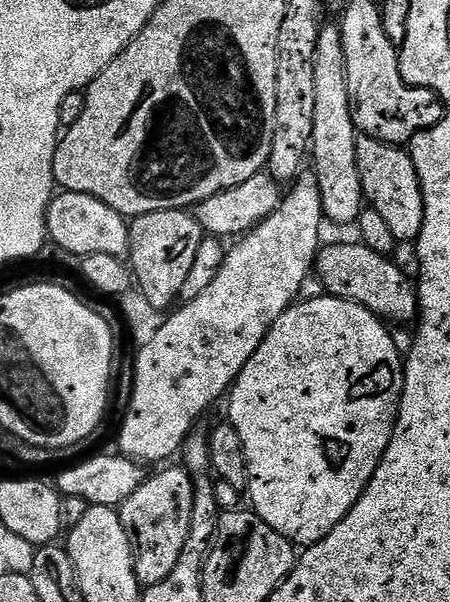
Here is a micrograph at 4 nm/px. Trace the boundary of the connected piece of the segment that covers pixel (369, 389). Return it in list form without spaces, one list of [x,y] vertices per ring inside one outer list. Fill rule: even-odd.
[[[323,296],[295,301],[294,305],[289,306],[280,316],[280,320],[276,320],[276,324],[272,324],[268,336],[264,336],[260,348],[256,348],[252,360],[248,360],[248,364],[244,364],[240,376],[228,391],[228,399],[230,398],[228,422],[229,425],[236,428],[236,432],[240,436],[248,472],[246,484],[248,495],[250,494],[251,504],[249,503],[249,505],[252,507],[253,513],[258,515],[258,519],[264,524],[268,524],[268,528],[280,532],[280,536],[293,542],[295,547],[315,546],[317,542],[324,540],[324,536],[328,536],[328,532],[332,532],[332,528],[336,528],[336,524],[340,524],[340,520],[344,520],[344,516],[348,516],[348,512],[354,507],[356,500],[360,500],[364,488],[372,480],[372,476],[392,440],[392,432],[398,422],[398,405],[402,399],[404,354],[403,351],[398,351],[393,336],[386,329],[388,329],[387,323],[383,319],[377,318],[371,310],[343,298]]]

